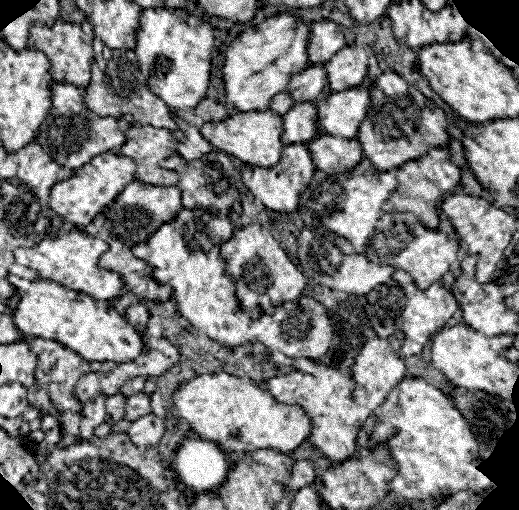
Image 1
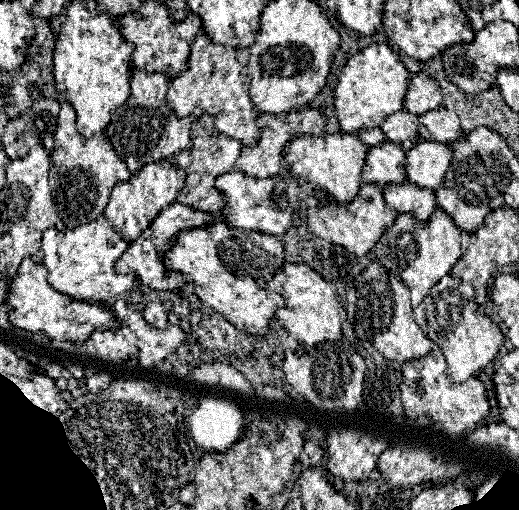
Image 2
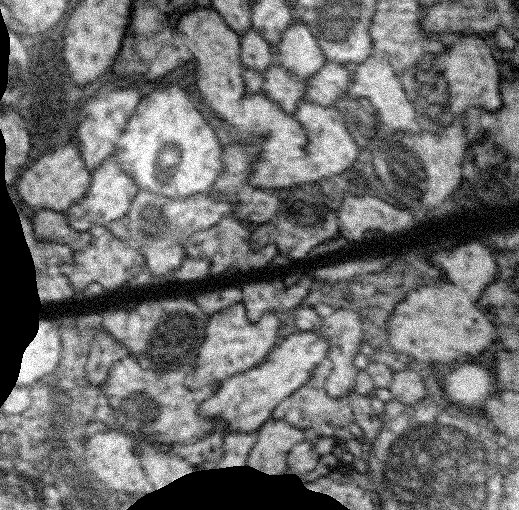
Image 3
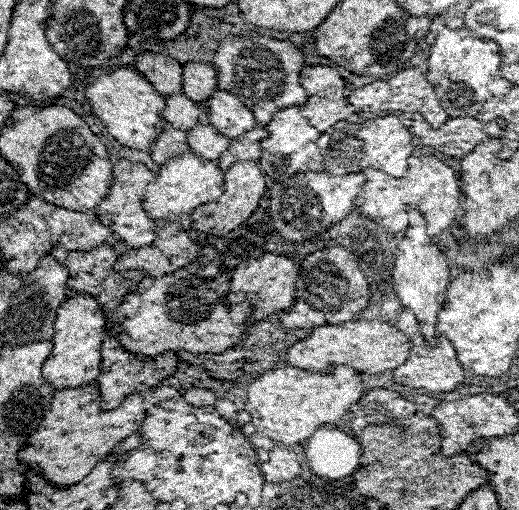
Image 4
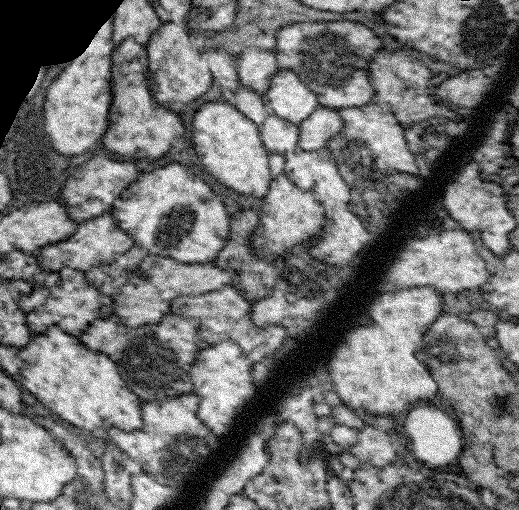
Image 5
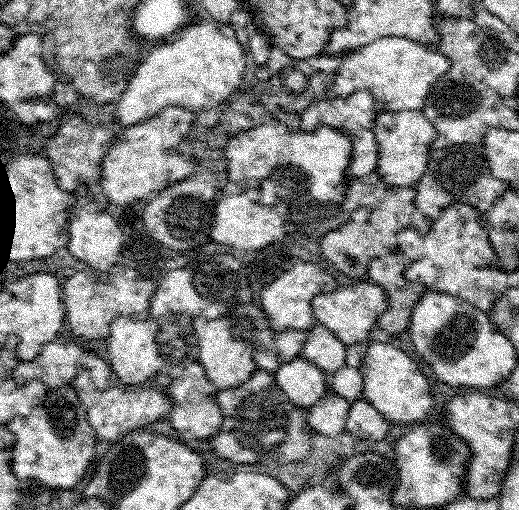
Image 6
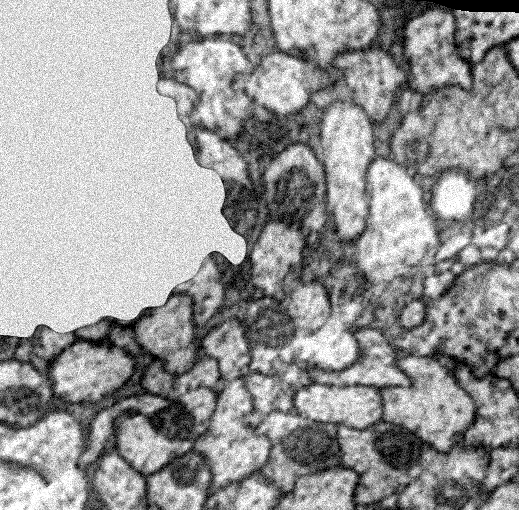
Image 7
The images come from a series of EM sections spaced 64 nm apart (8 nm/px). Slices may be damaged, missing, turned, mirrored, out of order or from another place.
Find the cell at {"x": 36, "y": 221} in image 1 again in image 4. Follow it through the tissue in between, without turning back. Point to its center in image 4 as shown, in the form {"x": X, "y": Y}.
{"x": 12, "y": 395}

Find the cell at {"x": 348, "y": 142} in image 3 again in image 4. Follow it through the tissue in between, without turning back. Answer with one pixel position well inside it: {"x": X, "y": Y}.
{"x": 245, "y": 187}

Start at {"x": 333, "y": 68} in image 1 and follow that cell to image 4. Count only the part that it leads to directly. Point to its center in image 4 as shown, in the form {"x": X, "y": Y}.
{"x": 199, "y": 77}

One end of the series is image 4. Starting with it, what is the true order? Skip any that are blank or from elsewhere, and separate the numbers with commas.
4, 7, 6, 2, 5, 3, 1

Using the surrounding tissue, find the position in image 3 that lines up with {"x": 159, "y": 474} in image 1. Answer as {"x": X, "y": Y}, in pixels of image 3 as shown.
{"x": 445, "y": 416}

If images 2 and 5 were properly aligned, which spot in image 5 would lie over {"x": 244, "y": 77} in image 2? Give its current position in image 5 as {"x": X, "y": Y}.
{"x": 161, "y": 262}

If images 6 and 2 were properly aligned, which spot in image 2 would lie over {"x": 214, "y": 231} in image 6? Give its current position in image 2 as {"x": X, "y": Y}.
{"x": 329, "y": 331}

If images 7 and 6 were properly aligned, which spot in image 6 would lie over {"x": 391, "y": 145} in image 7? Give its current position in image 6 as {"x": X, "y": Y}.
{"x": 110, "y": 101}

